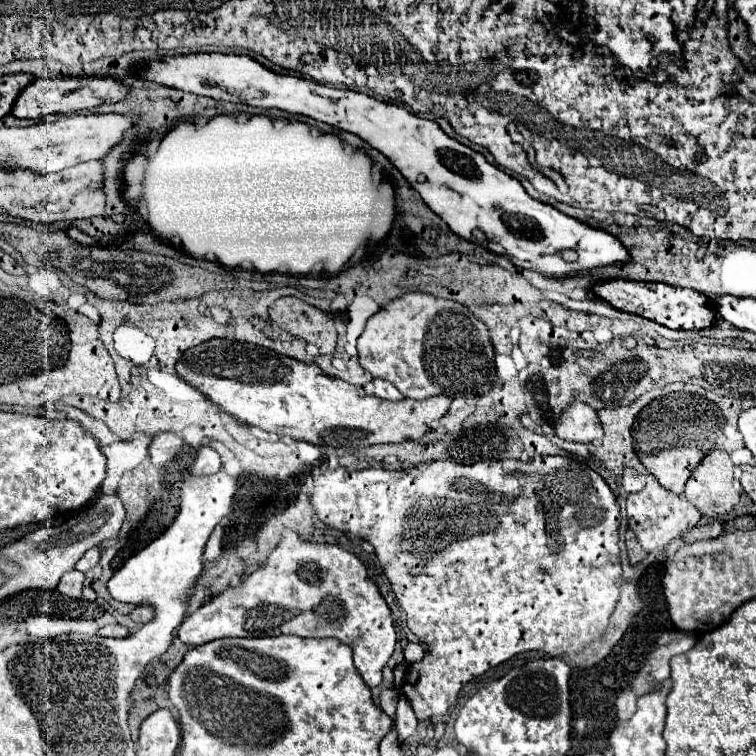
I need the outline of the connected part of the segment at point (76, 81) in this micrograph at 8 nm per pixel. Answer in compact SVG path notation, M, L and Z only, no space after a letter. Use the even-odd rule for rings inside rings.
M62 77L62 79L34 79L22 89L14 101L12 115L20 119L40 119L54 113L76 113L82 109L94 109L104 103L118 103L130 89L112 77Z

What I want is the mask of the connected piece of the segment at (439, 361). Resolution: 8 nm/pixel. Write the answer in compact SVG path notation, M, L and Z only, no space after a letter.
M406 293L398 299L392 299L368 319L366 329L358 339L360 365L372 377L380 377L394 383L398 391L410 399L422 401L432 395L478 395L482 387L486 383L492 383L496 377L494 347L490 343L486 325L478 317L458 311L466 311L466 307L456 301L438 299L428 293Z

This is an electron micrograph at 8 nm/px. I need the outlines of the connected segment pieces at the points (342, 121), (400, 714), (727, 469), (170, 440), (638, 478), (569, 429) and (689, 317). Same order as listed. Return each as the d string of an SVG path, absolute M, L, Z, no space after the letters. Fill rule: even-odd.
M190 53L190 55L162 57L162 59L156 59L156 61L136 63L132 67L132 73L138 75L140 79L150 79L150 81L156 81L156 83L160 83L164 87L170 87L170 89L182 89L182 91L190 91L190 93L196 93L196 95L206 95L206 97L220 99L220 101L230 101L230 103L246 103L246 105L252 105L252 107L274 107L274 109L282 109L282 111L288 111L288 113L306 115L306 117L312 117L316 121L322 121L322 123L328 123L332 127L338 127L338 129L344 129L344 131L350 131L350 133L358 135L362 141L366 141L370 147L374 147L376 151L380 151L384 157L390 159L390 163L404 175L404 179L420 193L422 201L440 219L444 219L456 235L478 243L478 239L474 237L474 231L482 231L484 237L486 237L484 245L486 243L502 245L504 257L510 259L516 267L534 269L534 271L554 275L554 277L566 277L566 275L572 275L572 273L582 271L582 269L594 269L594 267L604 267L604 265L630 261L630 255L626 253L624 245L618 239L614 239L614 235L610 235L602 229L588 227L588 225L580 223L578 219L560 213L552 205L546 205L546 203L540 203L540 201L532 199L524 191L520 181L516 181L514 177L510 177L502 169L488 163L482 153L478 153L478 151L458 143L456 139L448 137L438 127L436 121L420 119L420 117L408 113L406 109L402 109L398 105L378 101L378 99L374 99L370 95L364 95L364 93L358 93L358 91L334 89L334 87L328 87L328 85L322 85L322 83L316 83L316 81L308 81L304 77L274 73L274 71L266 69L264 65L260 65L258 61L254 61L248 55ZM568 251L576 253L576 257L572 261L562 257L562 253L568 253Z
M400 697L400 701L398 701L394 723L396 723L396 731L398 731L398 743L404 743L416 731L418 719L406 697Z
M712 447L686 481L684 495L702 515L714 517L732 511L732 507L738 503L740 493L732 483L734 465L730 455L720 447Z
M158 433L150 443L148 455L154 465L164 465L180 451L180 447L182 447L182 437L174 433Z
M626 469L624 475L622 475L622 485L628 493L638 493L646 485L646 475L640 475L634 469Z
M572 403L562 411L562 415L556 415L554 419L554 435L566 441L578 441L578 443L592 443L602 439L602 425L596 417L596 411L586 403Z
M610 279L596 283L592 287L592 293L600 299L604 299L610 307L626 313L634 313L646 319L652 319L668 329L704 329L710 327L716 319L714 307L706 299L706 295L682 287L670 287L666 283L634 283L626 279Z

